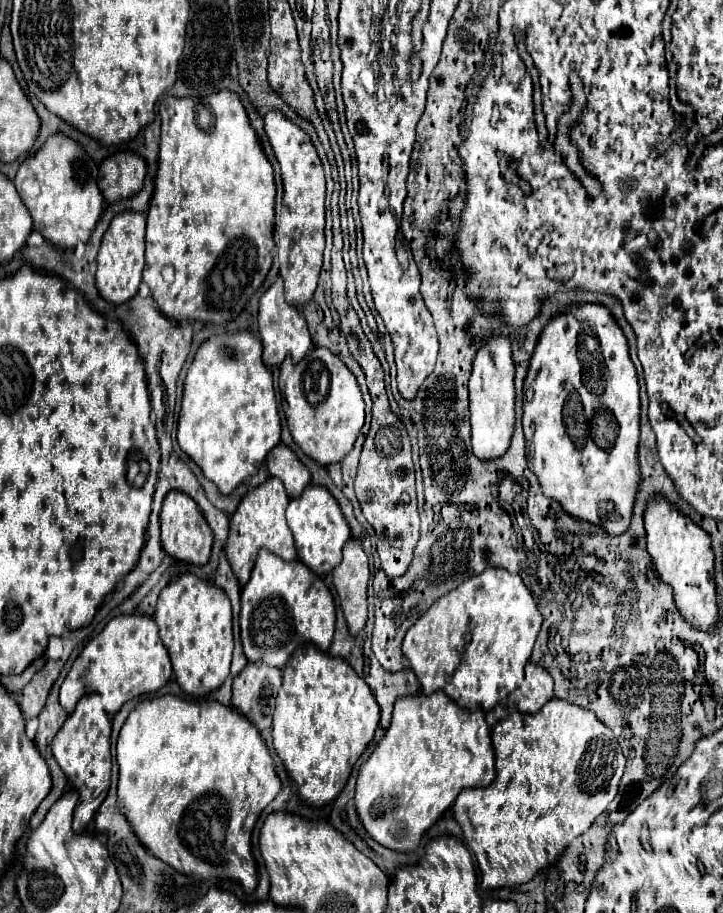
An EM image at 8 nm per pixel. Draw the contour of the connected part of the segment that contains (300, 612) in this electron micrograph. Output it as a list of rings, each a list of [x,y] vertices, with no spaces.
[[[260,549],[250,581],[242,587],[242,647],[250,661],[264,661],[272,667],[284,667],[302,639],[314,641],[328,651],[334,635],[334,597],[322,577],[312,573],[302,561],[284,561],[274,553]]]

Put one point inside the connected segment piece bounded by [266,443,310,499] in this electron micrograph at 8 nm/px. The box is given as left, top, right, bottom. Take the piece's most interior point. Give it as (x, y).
(282, 463)

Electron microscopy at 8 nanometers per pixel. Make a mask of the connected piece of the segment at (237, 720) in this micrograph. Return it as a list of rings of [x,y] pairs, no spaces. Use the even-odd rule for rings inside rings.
[[[162,695],[152,701],[140,701],[132,709],[120,731],[116,751],[120,767],[118,811],[130,821],[140,843],[184,875],[236,879],[246,893],[252,893],[258,877],[250,851],[250,835],[262,809],[280,791],[280,779],[258,729],[242,713],[222,703],[194,703],[176,695]]]

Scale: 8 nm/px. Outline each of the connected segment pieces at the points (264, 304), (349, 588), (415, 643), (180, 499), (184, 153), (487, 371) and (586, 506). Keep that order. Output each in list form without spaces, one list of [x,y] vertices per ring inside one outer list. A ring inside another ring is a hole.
[[[278,275],[276,281],[270,285],[270,289],[260,297],[258,307],[258,331],[264,345],[264,363],[268,367],[280,365],[284,359],[292,359],[292,363],[298,363],[306,357],[306,353],[312,349],[312,337],[308,331],[308,323],[298,307],[292,307],[284,299],[284,281]]]
[[[350,539],[344,545],[342,553],[344,557],[340,565],[336,565],[332,575],[350,633],[358,635],[364,629],[368,615],[368,557],[362,549],[362,543],[356,539]]]
[[[492,567],[440,597],[420,619],[414,623],[402,643],[402,651],[416,671],[422,685],[422,693],[434,693],[444,689],[446,695],[460,707],[482,707],[484,711],[494,709],[494,705],[504,703],[522,679],[524,667],[532,655],[538,631],[542,625],[542,615],[538,613],[536,601],[530,589],[524,585],[518,573],[510,573],[502,567]]]
[[[170,491],[164,497],[160,523],[162,523],[162,547],[170,557],[192,565],[204,565],[208,561],[212,547],[212,529],[208,527],[198,503],[190,499],[190,495],[182,491]]]
[[[220,91],[214,95],[208,95],[206,101],[198,101],[192,97],[178,99],[178,97],[164,97],[159,106],[159,115],[162,117],[162,137],[159,141],[158,173],[154,179],[154,195],[148,211],[148,227],[146,227],[146,267],[144,267],[144,283],[150,287],[152,297],[158,303],[158,295],[162,295],[162,301],[158,303],[160,309],[170,315],[176,321],[202,321],[202,323],[216,323],[222,325],[236,317],[246,301],[252,297],[252,293],[262,285],[266,279],[266,273],[272,265],[272,229],[274,229],[274,197],[276,197],[276,187],[274,187],[274,175],[272,175],[272,165],[266,159],[262,145],[256,137],[256,131],[250,125],[250,119],[246,115],[246,109],[240,101],[240,97],[234,91]]]
[[[504,335],[484,339],[472,361],[470,375],[470,425],[472,449],[480,459],[496,459],[506,453],[514,431],[514,361],[512,343]]]
[[[580,303],[572,311],[554,315],[540,331],[530,367],[524,379],[524,435],[530,469],[538,475],[546,497],[560,501],[562,509],[578,519],[604,525],[610,533],[624,533],[630,525],[634,493],[638,487],[638,435],[640,399],[638,377],[630,361],[628,341],[612,311],[600,303]],[[604,407],[616,415],[620,433],[610,449],[600,449],[588,435],[594,409]]]

